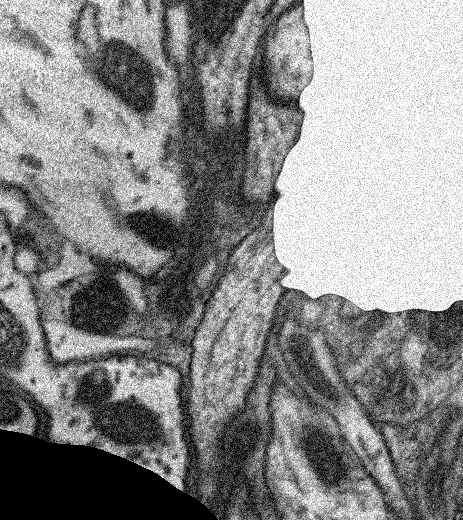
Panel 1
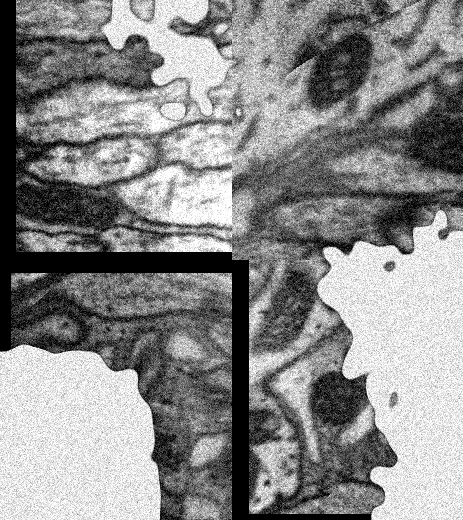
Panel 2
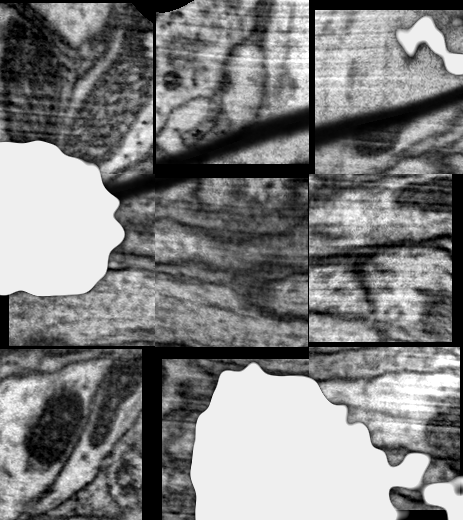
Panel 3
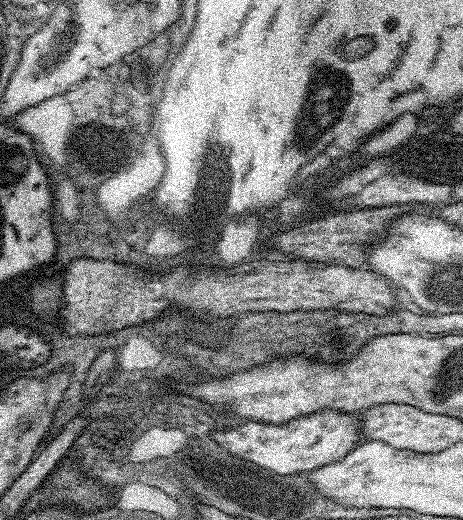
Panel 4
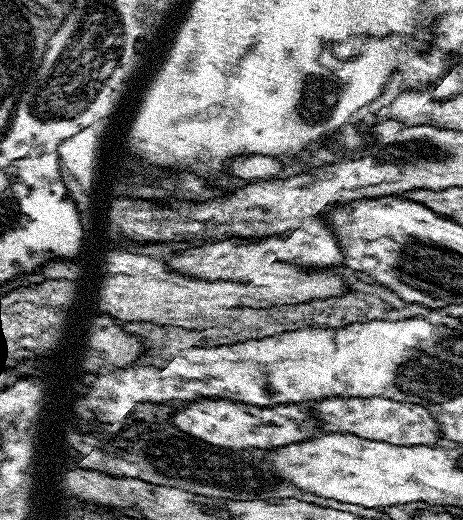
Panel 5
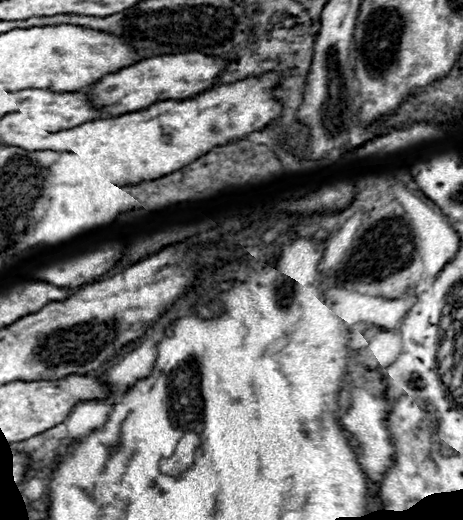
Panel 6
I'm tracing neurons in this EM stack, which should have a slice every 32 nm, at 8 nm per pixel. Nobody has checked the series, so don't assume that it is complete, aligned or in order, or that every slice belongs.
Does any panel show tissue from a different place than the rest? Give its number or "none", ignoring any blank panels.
none

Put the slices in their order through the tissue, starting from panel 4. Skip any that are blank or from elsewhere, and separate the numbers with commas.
4, 2, 1, 6, 3, 5

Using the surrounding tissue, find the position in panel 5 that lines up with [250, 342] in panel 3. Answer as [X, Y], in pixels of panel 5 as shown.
[178, 306]

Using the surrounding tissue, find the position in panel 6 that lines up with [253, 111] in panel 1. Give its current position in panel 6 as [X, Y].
[138, 255]

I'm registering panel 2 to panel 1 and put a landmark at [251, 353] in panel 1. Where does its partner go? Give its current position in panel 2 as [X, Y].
[125, 309]

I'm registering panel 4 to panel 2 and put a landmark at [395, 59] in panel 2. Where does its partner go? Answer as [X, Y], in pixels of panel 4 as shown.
[375, 92]

